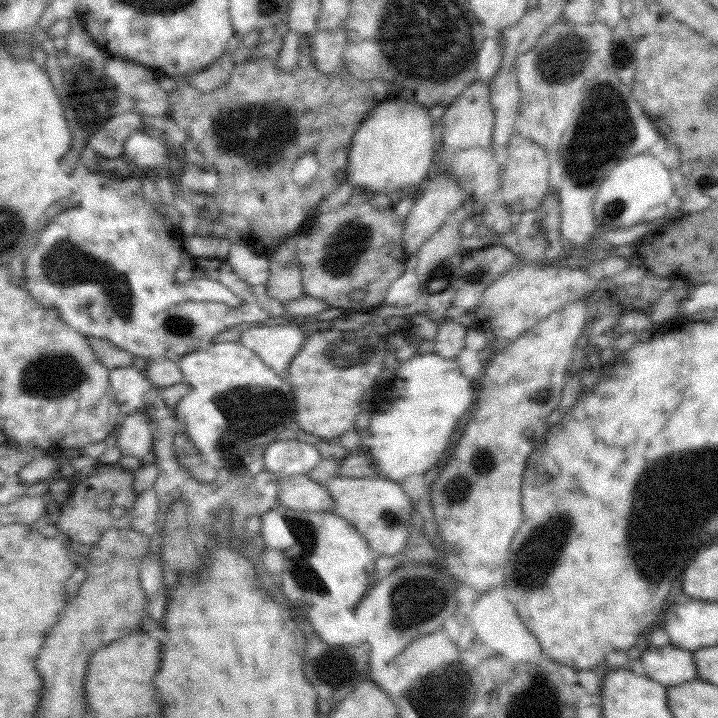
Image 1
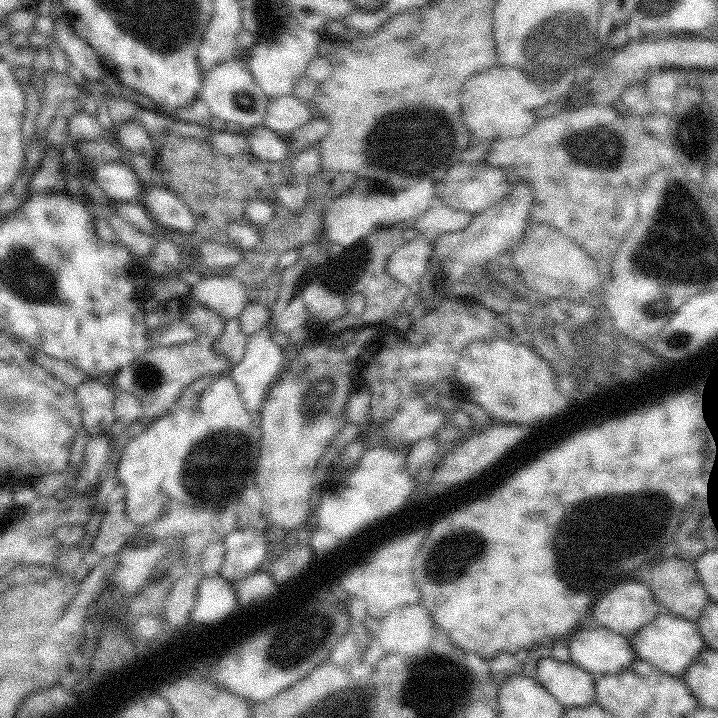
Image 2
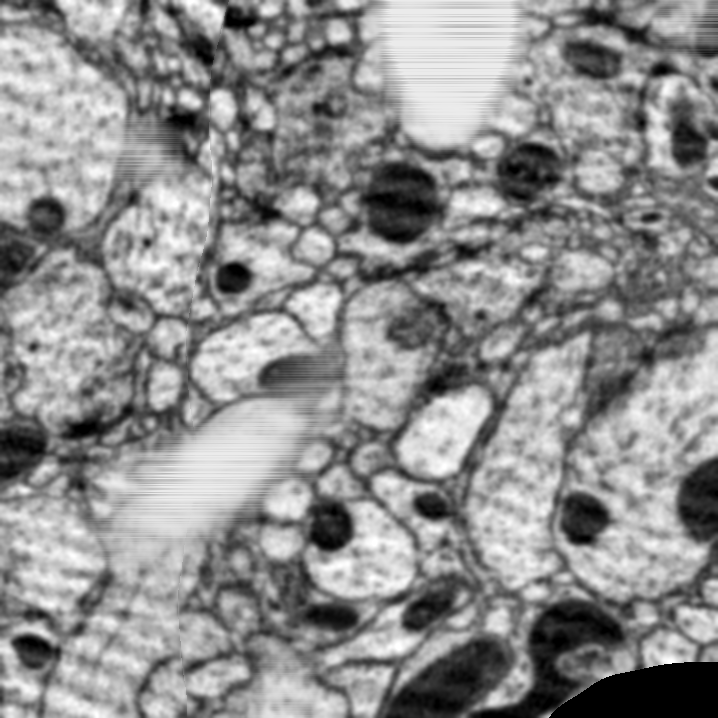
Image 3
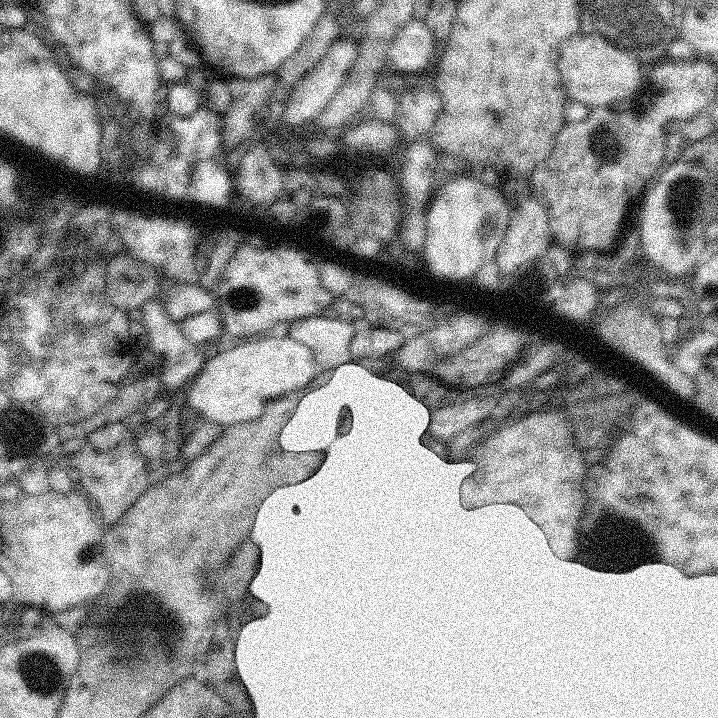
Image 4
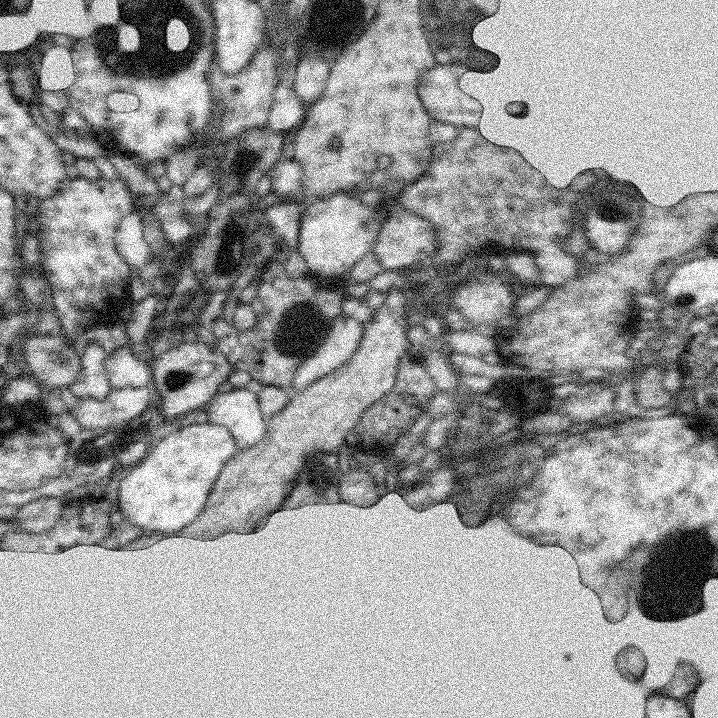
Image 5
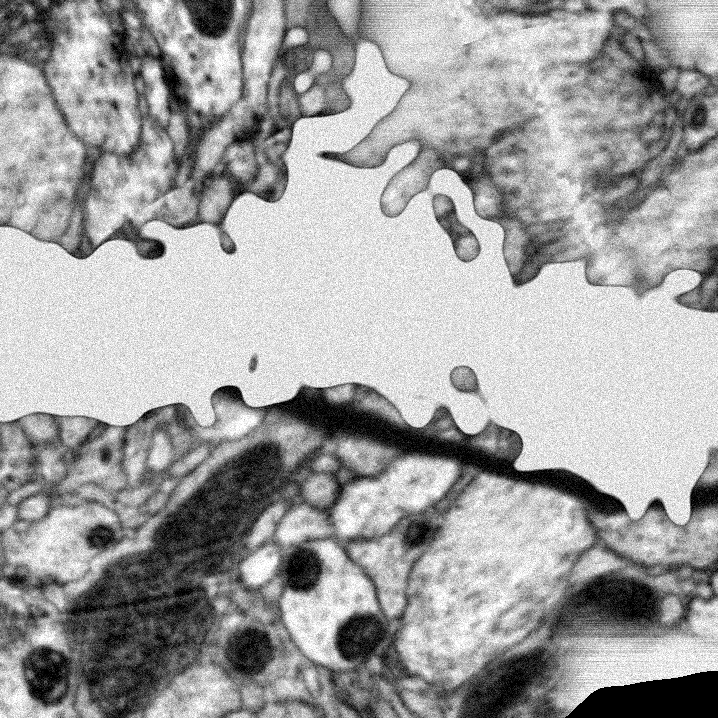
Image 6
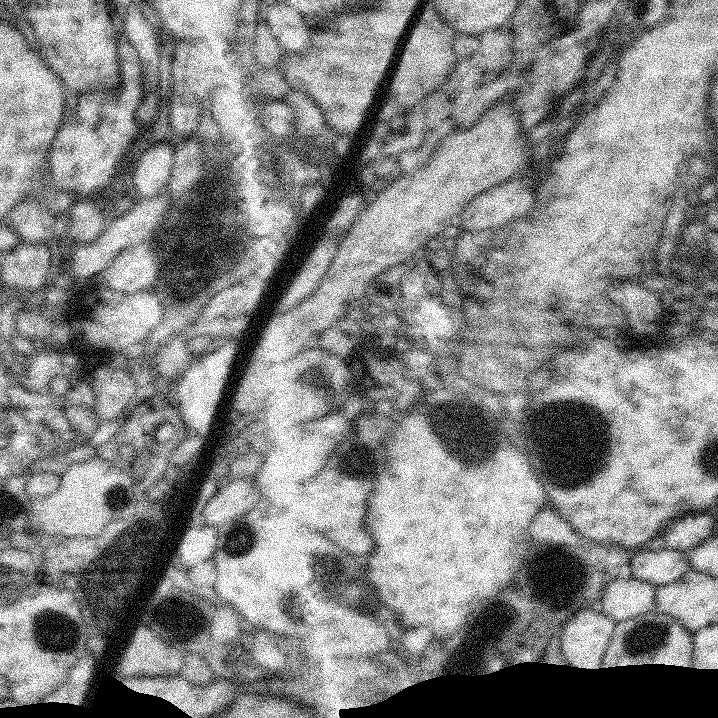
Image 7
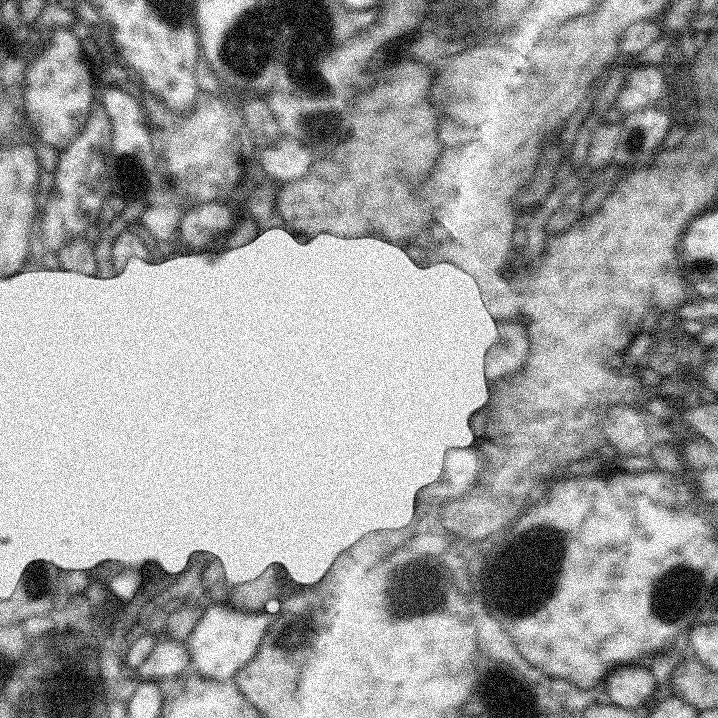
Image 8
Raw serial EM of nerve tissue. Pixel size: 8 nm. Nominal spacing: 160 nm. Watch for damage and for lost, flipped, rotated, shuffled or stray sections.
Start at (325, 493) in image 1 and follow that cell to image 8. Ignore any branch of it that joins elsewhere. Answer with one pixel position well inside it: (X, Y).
(170, 658)

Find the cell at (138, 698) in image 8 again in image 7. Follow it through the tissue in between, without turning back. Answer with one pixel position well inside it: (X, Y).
(197, 545)

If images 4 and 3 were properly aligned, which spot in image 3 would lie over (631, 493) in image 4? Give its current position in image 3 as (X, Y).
(591, 464)

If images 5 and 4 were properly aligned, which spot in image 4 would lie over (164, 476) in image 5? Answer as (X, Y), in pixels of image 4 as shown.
(226, 389)

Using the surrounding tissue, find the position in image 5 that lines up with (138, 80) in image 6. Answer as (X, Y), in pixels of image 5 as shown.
(51, 141)

